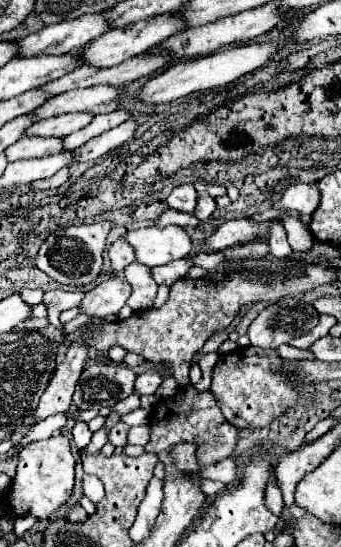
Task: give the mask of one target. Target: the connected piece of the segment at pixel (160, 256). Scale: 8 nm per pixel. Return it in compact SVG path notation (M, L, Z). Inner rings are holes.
M145 227L137 231L129 231L125 237L137 253L137 261L155 267L167 265L177 259L185 259L191 255L193 239L183 227Z

